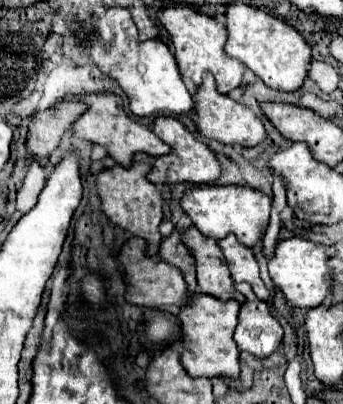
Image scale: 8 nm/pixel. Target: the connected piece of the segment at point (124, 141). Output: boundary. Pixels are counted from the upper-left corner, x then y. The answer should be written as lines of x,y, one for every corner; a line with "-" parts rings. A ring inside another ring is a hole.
98,92
98,94
80,94
74,98
78,98
86,104
86,112
78,118
78,122
74,122
72,132
82,140
104,146
108,156
114,158
120,166
130,166
132,156
136,152
146,152
148,156
164,156
170,152
170,146
166,142
162,142
148,126
134,122
124,112
120,96
110,94
110,92

